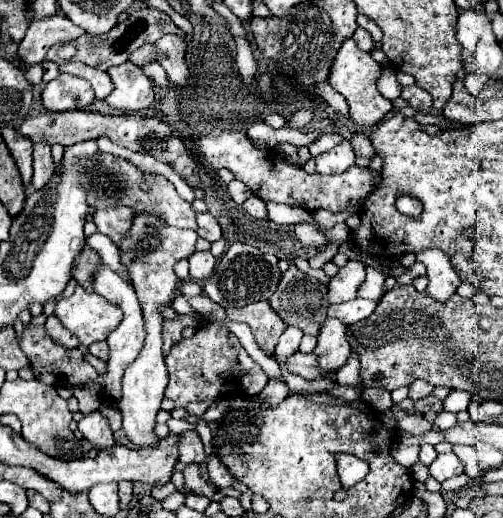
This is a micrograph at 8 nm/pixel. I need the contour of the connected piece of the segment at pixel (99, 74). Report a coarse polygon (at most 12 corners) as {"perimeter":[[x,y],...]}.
{"perimeter":[[66,62],[58,70],[88,80],[96,98],[114,88],[104,70],[82,62]]}

